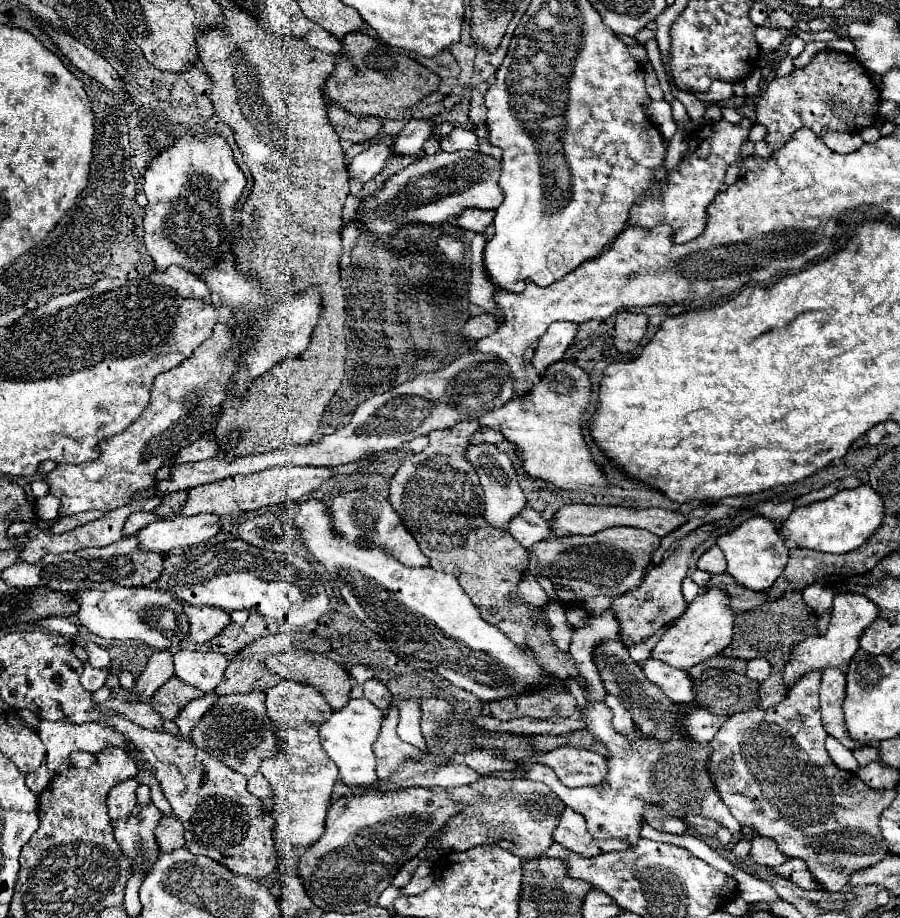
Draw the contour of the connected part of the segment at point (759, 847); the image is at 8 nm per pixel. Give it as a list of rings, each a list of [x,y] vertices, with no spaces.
[[[756,836],[752,840],[752,850],[750,850],[750,856],[762,864],[762,866],[780,866],[788,860],[788,856],[780,854],[778,846],[770,840],[770,838],[760,838]]]

